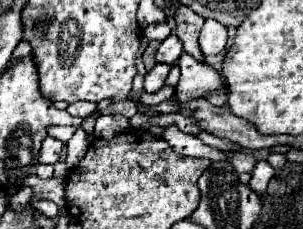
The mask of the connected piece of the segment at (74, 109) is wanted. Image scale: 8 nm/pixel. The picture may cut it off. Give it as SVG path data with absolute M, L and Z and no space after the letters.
M75 102L75 104L69 104L67 106L67 112L71 116L77 116L77 118L85 118L85 116L93 114L95 110L97 110L97 106L91 104L91 102Z

